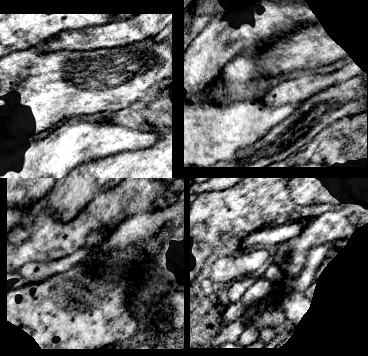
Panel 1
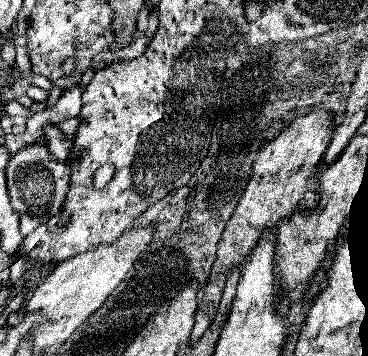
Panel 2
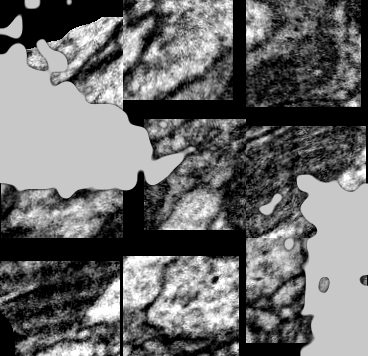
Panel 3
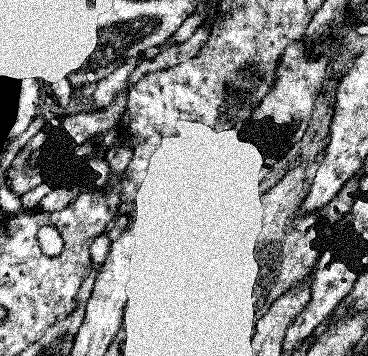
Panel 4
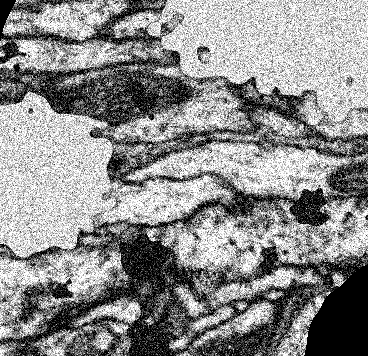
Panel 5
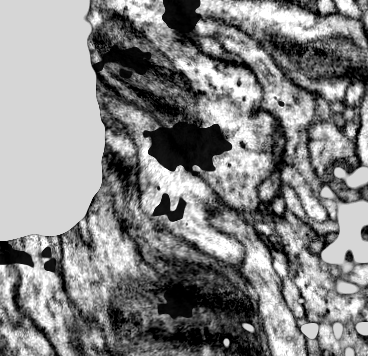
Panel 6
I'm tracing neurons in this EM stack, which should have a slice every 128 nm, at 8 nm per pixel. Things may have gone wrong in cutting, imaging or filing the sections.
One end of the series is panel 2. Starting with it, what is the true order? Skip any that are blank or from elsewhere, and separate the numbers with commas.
2, 3, 6, 4, 5, 1

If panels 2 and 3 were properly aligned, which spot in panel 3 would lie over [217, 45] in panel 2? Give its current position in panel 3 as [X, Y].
[323, 153]

